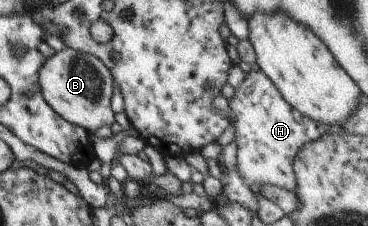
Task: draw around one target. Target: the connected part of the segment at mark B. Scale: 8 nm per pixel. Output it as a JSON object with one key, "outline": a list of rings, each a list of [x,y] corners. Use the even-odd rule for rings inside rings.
{"outline":[[[70,47],[45,59],[38,75],[43,101],[66,122],[93,135],[100,127],[109,127],[115,114],[110,108],[111,76],[103,64],[90,53],[79,53]]]}

